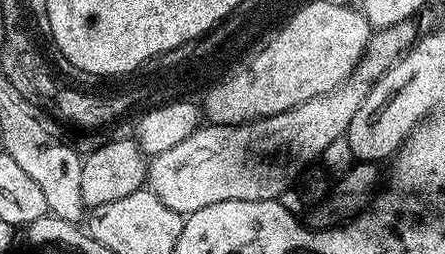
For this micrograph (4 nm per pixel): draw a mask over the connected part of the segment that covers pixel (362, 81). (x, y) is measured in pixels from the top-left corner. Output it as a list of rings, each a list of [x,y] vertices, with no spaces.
[[[414,20],[393,23],[391,27],[376,29],[365,47],[363,57],[351,72],[351,78],[320,97],[309,99],[304,105],[281,111],[272,117],[249,121],[245,125],[204,124],[189,139],[181,139],[177,147],[161,151],[150,158],[146,184],[151,192],[173,211],[181,214],[201,211],[213,203],[233,199],[242,201],[273,201],[292,188],[293,182],[314,159],[322,158],[325,147],[333,139],[346,134],[357,107],[365,103],[365,95],[415,44]]]

